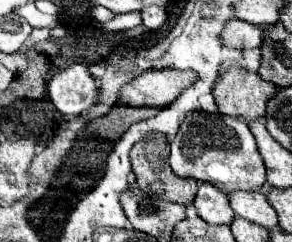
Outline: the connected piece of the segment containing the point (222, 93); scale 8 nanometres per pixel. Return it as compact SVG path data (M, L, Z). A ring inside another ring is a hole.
M230 67L220 81L214 83L212 93L220 113L258 119L266 115L266 101L276 95L276 85L260 79L248 69Z

